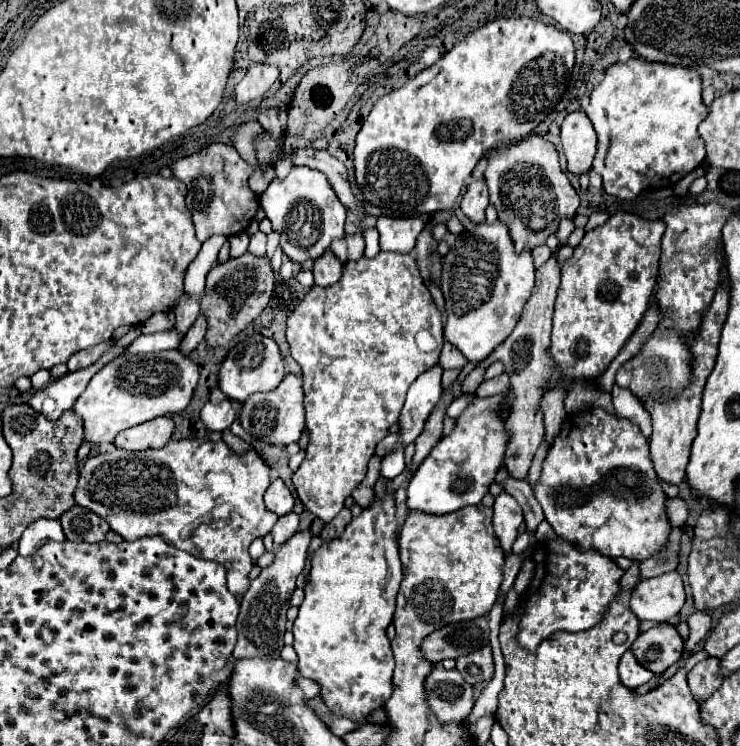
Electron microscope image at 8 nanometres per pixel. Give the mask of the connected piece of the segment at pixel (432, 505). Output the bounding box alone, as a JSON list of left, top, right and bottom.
[408,396,506,514]

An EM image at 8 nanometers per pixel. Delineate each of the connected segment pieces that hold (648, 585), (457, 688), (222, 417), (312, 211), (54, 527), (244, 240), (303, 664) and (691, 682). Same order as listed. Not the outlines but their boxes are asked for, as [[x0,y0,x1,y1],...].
[[630,572,686,622],[424,664,474,724],[200,400,236,432],[260,166,346,264],[18,518,66,556],[228,232,249,259],[294,496,402,724],[688,656,724,702]]

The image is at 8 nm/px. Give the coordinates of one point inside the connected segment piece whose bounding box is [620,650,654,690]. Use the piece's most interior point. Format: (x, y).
(632, 673)

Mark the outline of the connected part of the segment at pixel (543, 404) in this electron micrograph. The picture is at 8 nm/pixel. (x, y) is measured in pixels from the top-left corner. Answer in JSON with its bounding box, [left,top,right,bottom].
[540,390,566,446]

